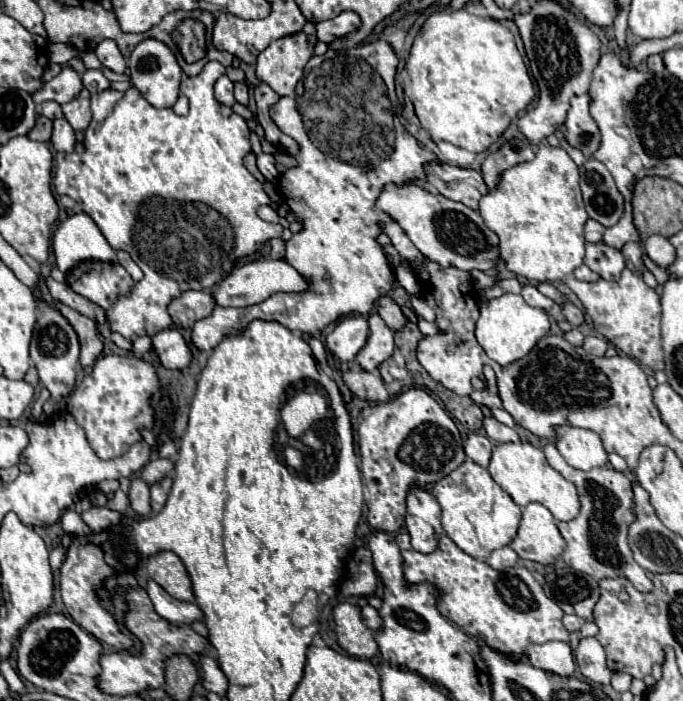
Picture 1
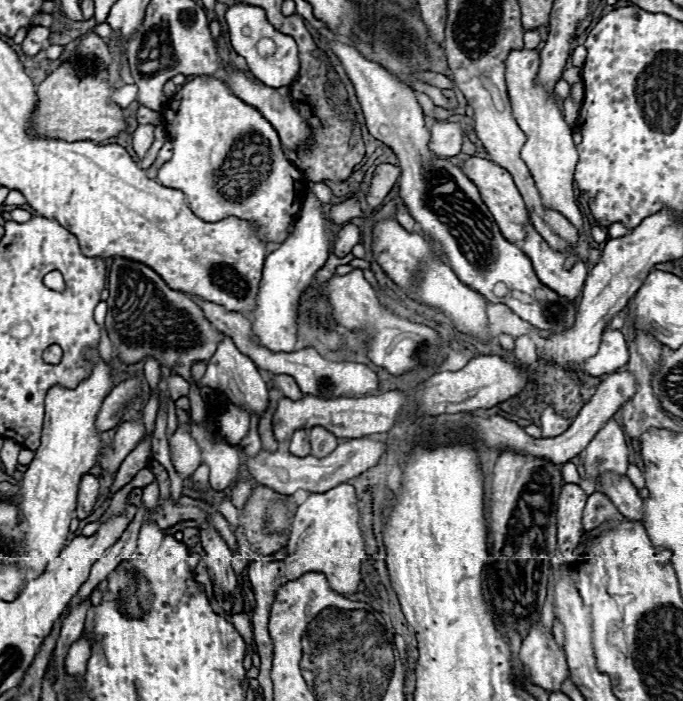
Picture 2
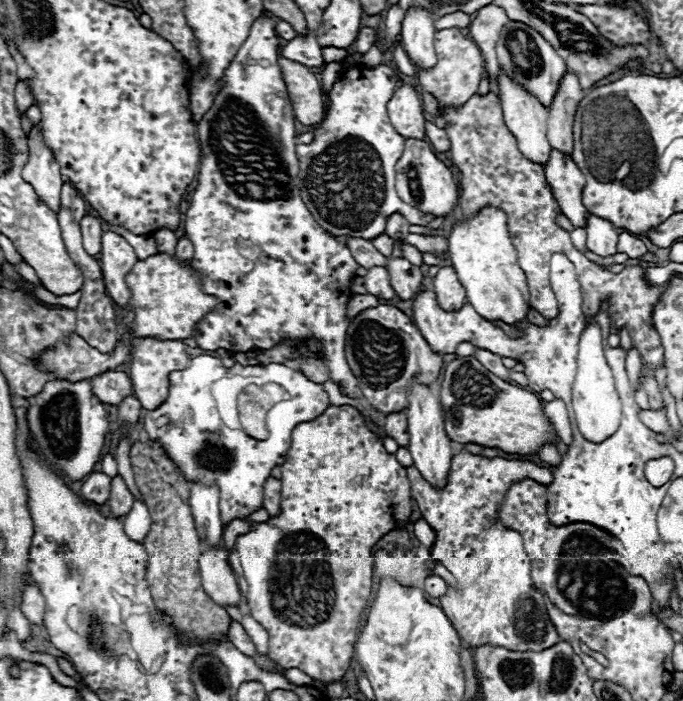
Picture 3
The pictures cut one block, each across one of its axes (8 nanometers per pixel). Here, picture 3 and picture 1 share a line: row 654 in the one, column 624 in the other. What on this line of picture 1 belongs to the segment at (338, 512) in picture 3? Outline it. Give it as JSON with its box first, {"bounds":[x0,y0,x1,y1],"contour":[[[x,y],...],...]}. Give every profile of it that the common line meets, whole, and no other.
{"bounds":[564,268,664,370],"contour":[[[626,268],[618,282],[598,280],[590,284],[590,282],[580,282],[574,276],[566,276],[564,284],[578,296],[596,332],[606,336],[626,356],[638,360],[640,368],[644,366],[652,370],[664,368],[662,342],[660,342],[660,318],[662,318],[660,296],[656,290],[648,288],[640,276],[636,276]]]}

